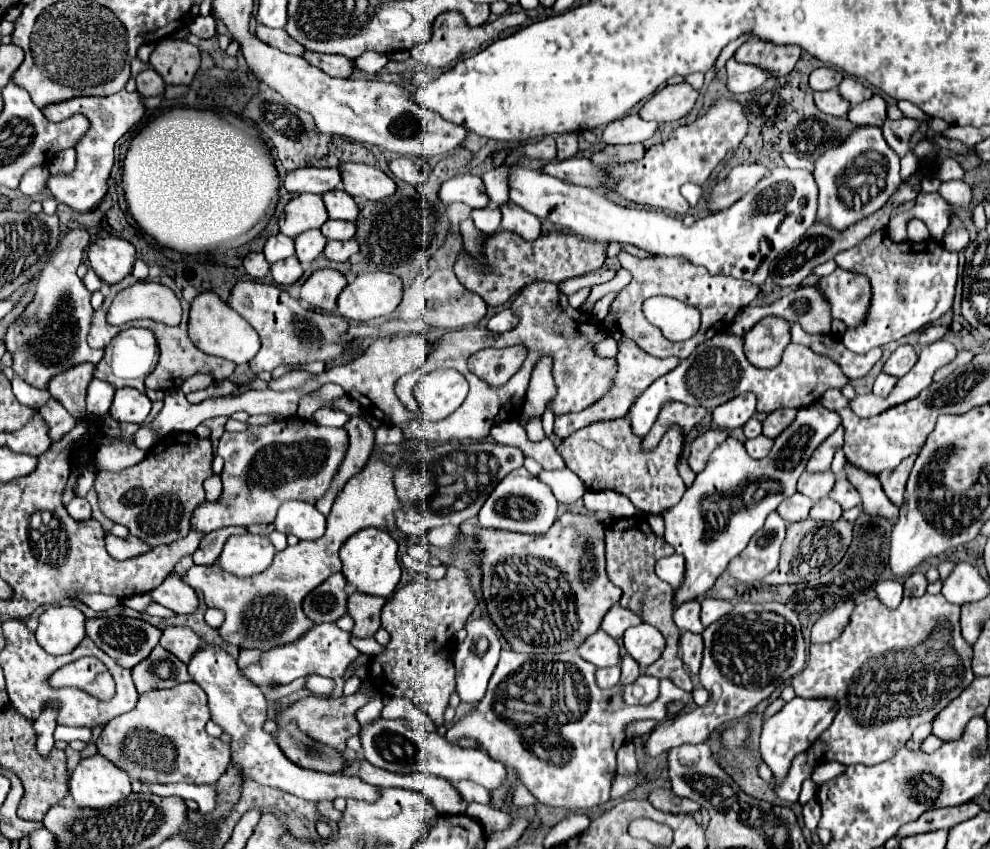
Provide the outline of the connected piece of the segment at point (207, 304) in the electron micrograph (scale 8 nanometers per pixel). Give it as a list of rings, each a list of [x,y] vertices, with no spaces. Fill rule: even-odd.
[[[202,292],[192,300],[188,332],[190,332],[190,340],[202,352],[220,356],[234,364],[250,362],[252,356],[260,350],[260,338],[256,330],[244,318],[240,318],[240,314],[236,314],[226,302],[222,302],[214,292]]]

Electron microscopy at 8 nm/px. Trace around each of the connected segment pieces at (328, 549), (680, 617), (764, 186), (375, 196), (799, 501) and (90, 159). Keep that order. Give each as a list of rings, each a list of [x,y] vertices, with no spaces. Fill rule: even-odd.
[[[374,450],[366,466],[356,476],[352,476],[350,482],[346,482],[346,486],[338,492],[334,506],[328,514],[326,534],[318,540],[298,542],[296,546],[288,546],[286,550],[276,552],[274,562],[264,572],[252,578],[236,578],[234,574],[220,570],[216,562],[210,566],[194,564],[182,576],[182,582],[202,590],[208,608],[220,608],[226,612],[226,620],[218,628],[220,636],[238,648],[258,648],[264,652],[272,646],[292,642],[292,638],[304,634],[304,630],[308,630],[312,622],[304,618],[300,602],[304,600],[304,594],[314,590],[334,572],[342,570],[338,550],[344,540],[368,526],[386,530],[392,536],[400,534],[396,526],[396,512],[400,510],[402,502],[396,494],[394,472],[396,464],[382,460],[380,452]]]
[[[690,600],[674,610],[674,622],[682,632],[702,632],[704,626],[700,622],[700,602]]]
[[[508,166],[510,200],[540,220],[572,228],[584,240],[624,242],[660,256],[686,256],[692,264],[708,268],[710,274],[728,274],[754,284],[768,276],[770,262],[781,252],[790,250],[796,240],[816,220],[816,182],[808,170],[774,168],[758,186],[734,206],[696,220],[690,228],[680,218],[658,210],[626,208],[614,204],[600,190],[576,186],[526,166]]]
[[[344,164],[340,166],[344,190],[354,198],[364,200],[382,200],[392,196],[396,184],[380,168],[368,164]]]
[[[794,494],[790,498],[786,498],[780,506],[778,506],[778,514],[788,522],[800,522],[800,520],[806,520],[808,518],[808,512],[812,508],[812,500],[810,498],[804,498],[802,494]]]
[[[120,90],[120,94],[106,96],[106,98],[96,98],[96,96],[74,98],[74,100],[44,108],[42,112],[52,122],[60,122],[76,112],[84,114],[90,120],[88,134],[84,134],[84,138],[76,146],[76,170],[70,176],[50,176],[50,180],[48,180],[48,190],[52,192],[52,196],[58,202],[68,204],[76,212],[88,212],[104,198],[104,194],[108,190],[106,182],[108,182],[108,176],[110,176],[110,170],[114,164],[114,146],[116,146],[118,138],[122,138],[136,122],[140,122],[140,118],[146,112],[142,96],[138,92],[130,94],[126,90]]]

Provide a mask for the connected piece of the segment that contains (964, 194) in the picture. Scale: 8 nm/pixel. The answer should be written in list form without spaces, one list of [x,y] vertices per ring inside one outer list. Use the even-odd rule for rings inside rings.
[[[950,180],[950,182],[942,182],[940,186],[940,194],[946,202],[954,204],[954,206],[968,206],[972,202],[972,190],[968,184],[964,184],[962,180]]]

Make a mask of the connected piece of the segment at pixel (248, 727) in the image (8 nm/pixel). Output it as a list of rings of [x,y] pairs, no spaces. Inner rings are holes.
[[[202,644],[202,648],[196,650],[192,660],[188,662],[188,672],[192,680],[202,686],[208,694],[208,704],[210,704],[210,714],[212,720],[232,736],[230,742],[230,760],[236,764],[242,772],[242,780],[254,780],[262,786],[278,788],[284,792],[290,792],[298,798],[304,800],[334,800],[338,796],[342,798],[356,798],[356,800],[366,800],[374,802],[380,794],[376,786],[370,786],[362,782],[360,778],[346,778],[340,774],[322,774],[316,770],[306,770],[294,762],[290,762],[280,746],[276,744],[274,736],[266,734],[262,730],[262,724],[268,720],[268,702],[262,694],[262,690],[250,682],[242,670],[238,668],[236,658],[232,658],[224,648],[216,644]]]

